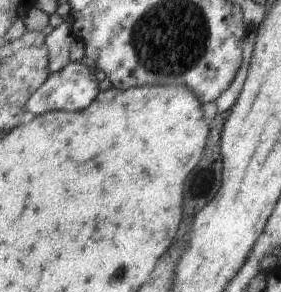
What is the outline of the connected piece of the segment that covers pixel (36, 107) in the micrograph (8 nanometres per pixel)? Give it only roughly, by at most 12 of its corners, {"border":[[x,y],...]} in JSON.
{"border":[[69,62],[31,94],[27,117],[83,111],[100,92],[95,72]]}

